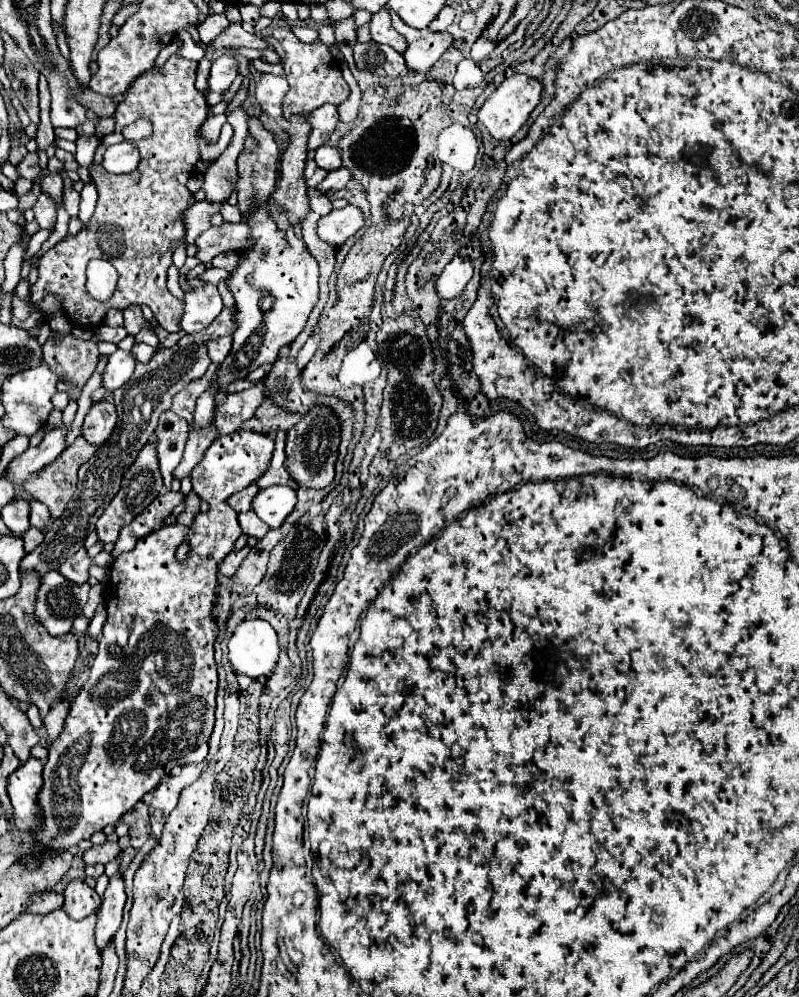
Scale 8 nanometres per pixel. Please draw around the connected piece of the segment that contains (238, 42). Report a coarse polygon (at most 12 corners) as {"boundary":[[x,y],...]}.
{"boundary":[[242,24],[227,26],[205,46],[207,54],[223,48],[247,46],[265,48],[257,34],[249,34]]}

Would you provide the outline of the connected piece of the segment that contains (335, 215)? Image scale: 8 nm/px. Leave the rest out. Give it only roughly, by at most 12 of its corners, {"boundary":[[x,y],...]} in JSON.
{"boundary":[[357,206],[331,210],[317,222],[317,236],[341,246],[363,226]]}

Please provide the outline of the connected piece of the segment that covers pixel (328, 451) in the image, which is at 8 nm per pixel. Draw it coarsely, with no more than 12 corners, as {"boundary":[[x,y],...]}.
{"boundary":[[313,408],[287,436],[291,478],[325,488],[335,478],[339,422]]}

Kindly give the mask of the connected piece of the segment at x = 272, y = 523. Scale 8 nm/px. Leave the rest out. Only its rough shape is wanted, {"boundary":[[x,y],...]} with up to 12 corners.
{"boundary":[[269,486],[253,498],[253,512],[279,528],[295,508],[291,486]]}

